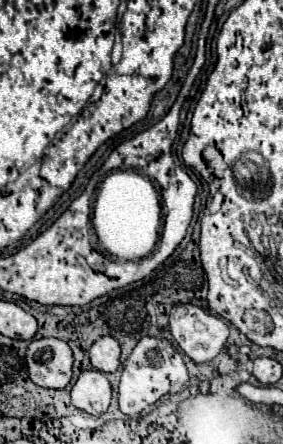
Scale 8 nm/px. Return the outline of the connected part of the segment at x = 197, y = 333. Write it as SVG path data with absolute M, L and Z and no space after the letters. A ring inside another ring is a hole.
M176 304L170 312L170 332L178 346L194 362L204 364L220 354L230 328L228 324L194 304Z

